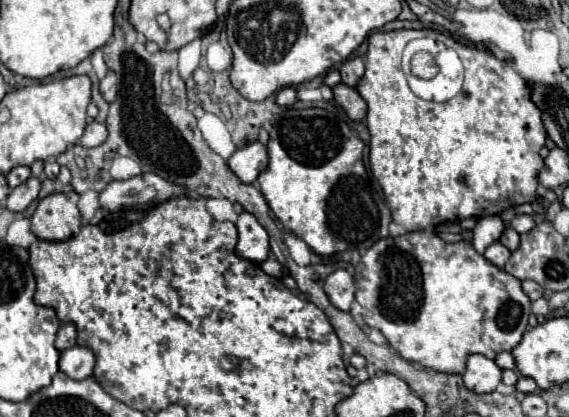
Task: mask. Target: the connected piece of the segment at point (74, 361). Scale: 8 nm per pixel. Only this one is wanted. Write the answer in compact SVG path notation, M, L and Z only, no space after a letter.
M74 346L60 354L60 370L74 380L82 380L94 372L96 356L86 346Z

